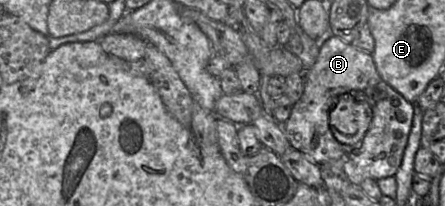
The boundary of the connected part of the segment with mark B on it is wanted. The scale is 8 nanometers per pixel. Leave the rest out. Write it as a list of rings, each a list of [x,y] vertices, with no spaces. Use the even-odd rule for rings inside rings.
[[[328,33],[320,43],[320,50],[316,62],[303,73],[304,92],[301,98],[292,106],[289,118],[282,124],[284,133],[290,146],[302,152],[306,157],[318,165],[329,160],[341,160],[343,169],[351,184],[360,185],[365,179],[379,180],[394,176],[398,171],[414,116],[414,103],[406,100],[400,93],[388,85],[378,74],[372,54],[346,43],[337,36]],[[351,91],[361,91],[368,97],[372,108],[372,119],[364,137],[354,145],[339,143],[329,127],[329,113],[338,102],[338,96]]]

